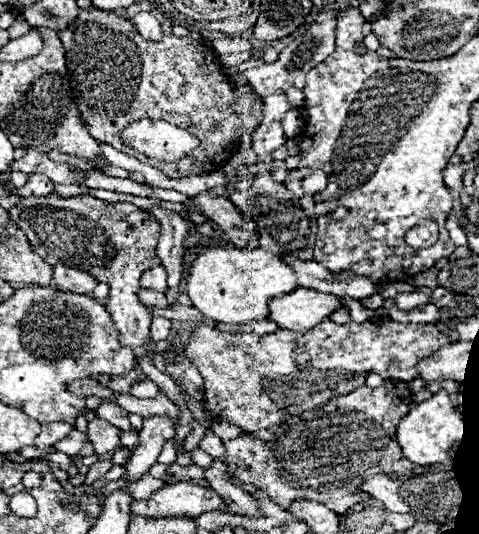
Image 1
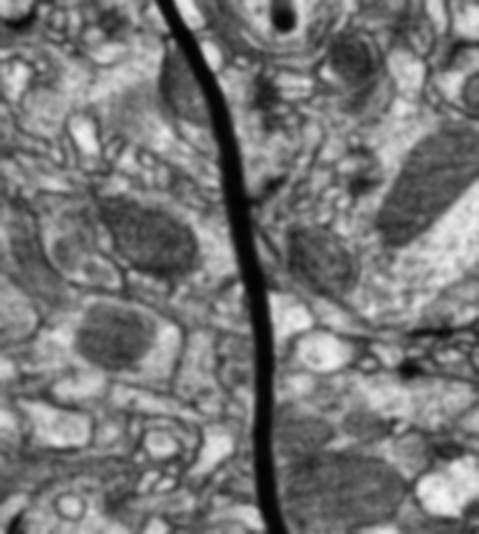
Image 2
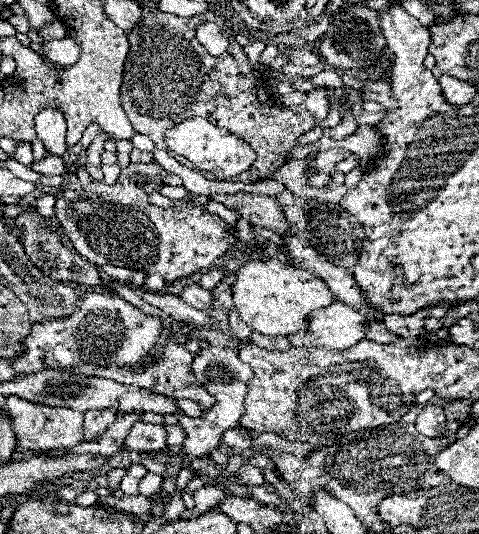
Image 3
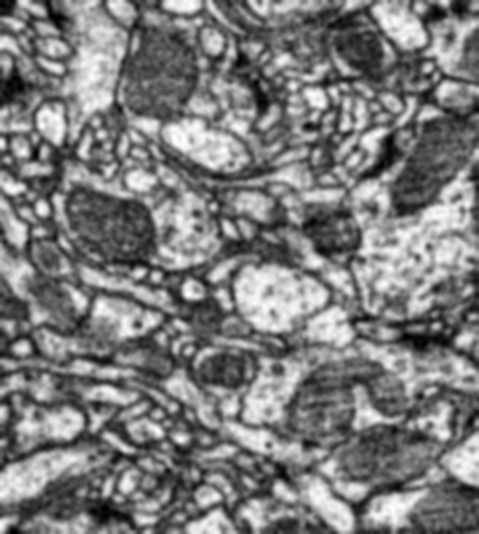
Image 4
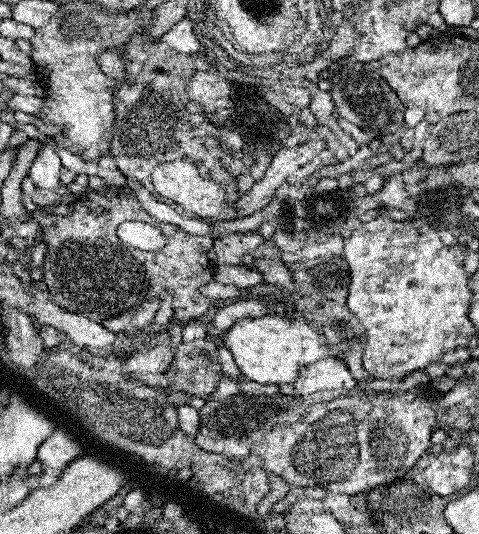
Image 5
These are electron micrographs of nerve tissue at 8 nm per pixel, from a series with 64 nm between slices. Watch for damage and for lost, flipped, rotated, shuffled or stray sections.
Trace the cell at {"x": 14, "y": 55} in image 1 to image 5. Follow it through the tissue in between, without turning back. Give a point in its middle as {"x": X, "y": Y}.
{"x": 23, "y": 103}

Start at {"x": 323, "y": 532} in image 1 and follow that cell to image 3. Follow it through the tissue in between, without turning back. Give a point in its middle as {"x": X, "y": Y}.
{"x": 340, "y": 520}

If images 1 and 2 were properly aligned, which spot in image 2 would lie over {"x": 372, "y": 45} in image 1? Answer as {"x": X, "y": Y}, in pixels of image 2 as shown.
{"x": 433, "y": 98}

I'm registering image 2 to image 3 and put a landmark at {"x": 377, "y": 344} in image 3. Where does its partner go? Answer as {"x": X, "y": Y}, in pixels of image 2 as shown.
{"x": 358, "y": 370}

